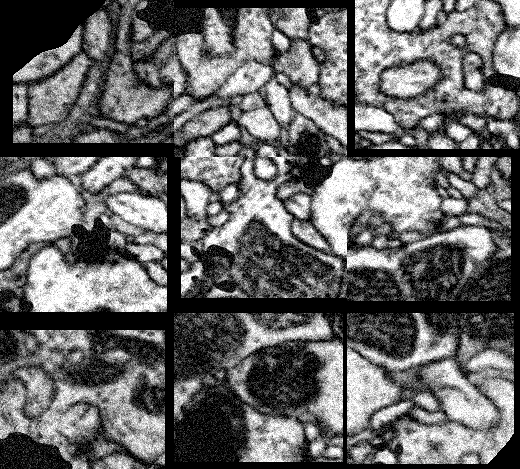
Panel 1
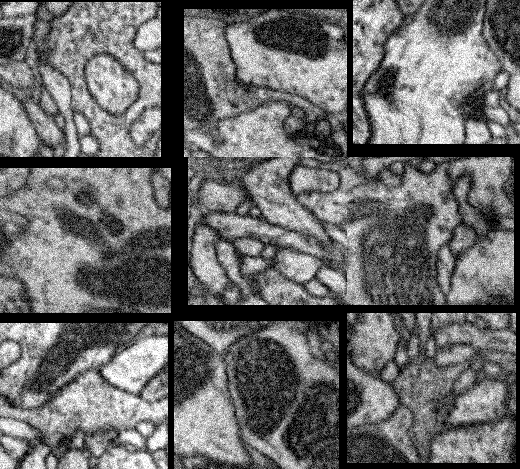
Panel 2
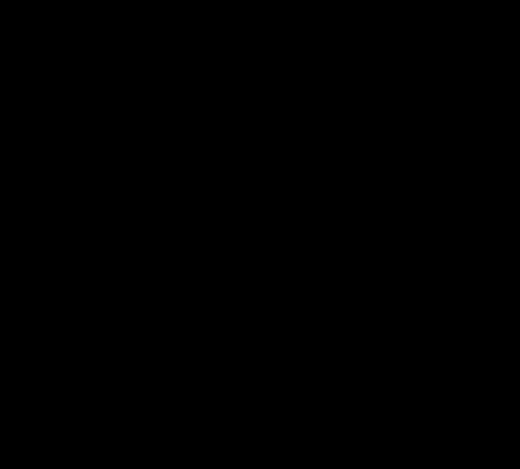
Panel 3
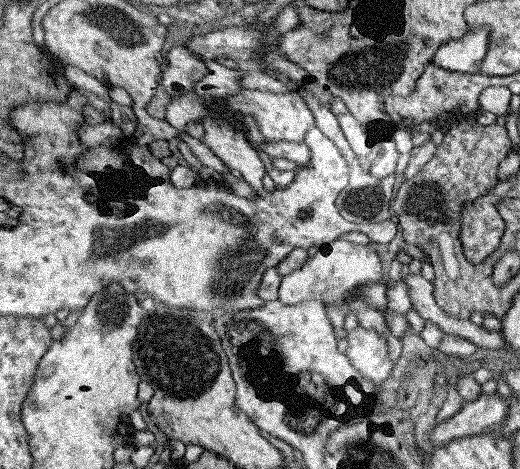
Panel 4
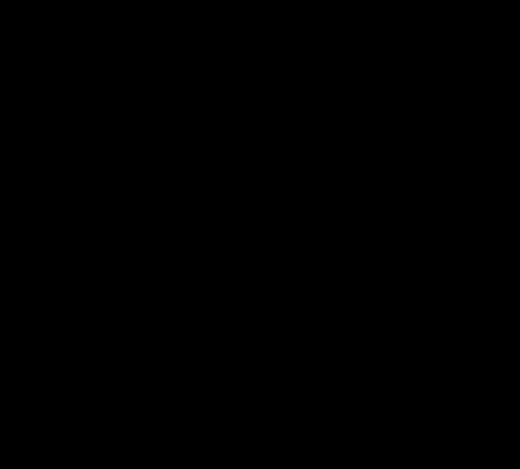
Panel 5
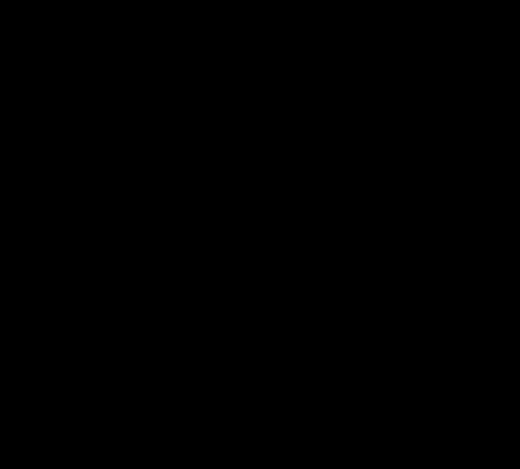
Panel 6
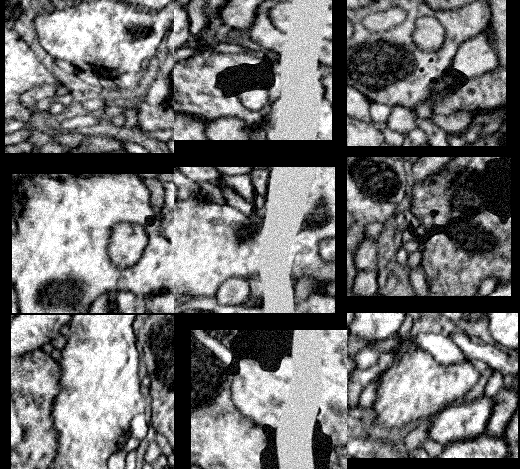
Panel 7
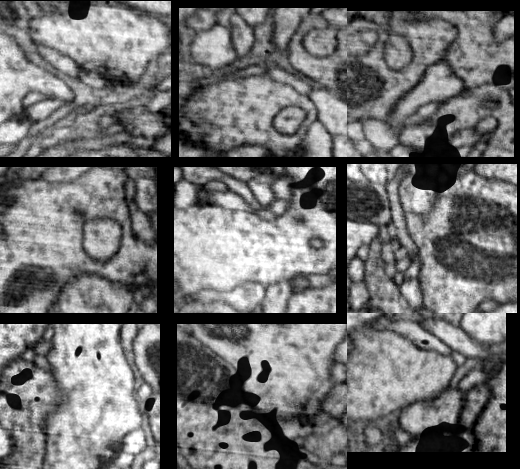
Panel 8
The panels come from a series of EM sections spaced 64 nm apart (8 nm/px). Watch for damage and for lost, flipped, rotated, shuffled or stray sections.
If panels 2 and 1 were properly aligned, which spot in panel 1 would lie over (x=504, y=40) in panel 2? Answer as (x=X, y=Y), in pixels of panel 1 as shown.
(x=278, y=401)

